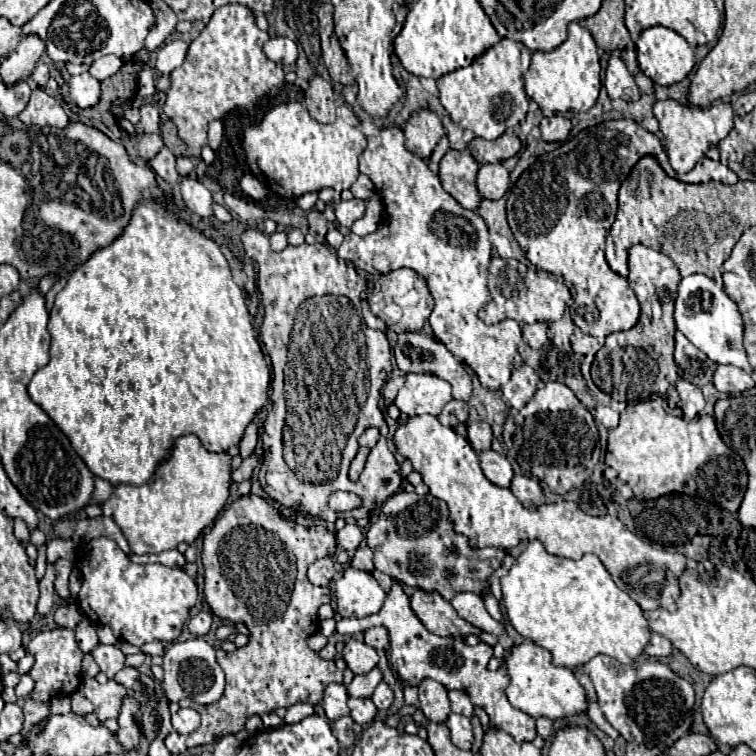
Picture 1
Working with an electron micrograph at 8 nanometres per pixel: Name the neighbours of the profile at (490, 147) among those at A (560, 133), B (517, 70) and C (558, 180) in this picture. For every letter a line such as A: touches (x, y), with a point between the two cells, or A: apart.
A: apart
B: touches (494, 138)
C: apart

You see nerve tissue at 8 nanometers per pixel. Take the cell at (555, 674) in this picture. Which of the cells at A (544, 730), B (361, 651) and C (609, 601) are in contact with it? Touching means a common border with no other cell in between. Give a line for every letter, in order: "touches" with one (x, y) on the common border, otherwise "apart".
A: touches (546, 717)
B: apart
C: touches (549, 652)

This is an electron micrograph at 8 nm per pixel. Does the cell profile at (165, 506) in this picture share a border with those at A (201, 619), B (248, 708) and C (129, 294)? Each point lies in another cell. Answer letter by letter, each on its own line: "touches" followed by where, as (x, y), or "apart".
A: apart
B: touches (216, 518)
C: touches (168, 458)

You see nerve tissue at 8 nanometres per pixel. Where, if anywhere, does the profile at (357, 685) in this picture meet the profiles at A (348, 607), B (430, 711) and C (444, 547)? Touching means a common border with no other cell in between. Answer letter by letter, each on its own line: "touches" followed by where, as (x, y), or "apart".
A: apart
B: apart
C: apart

